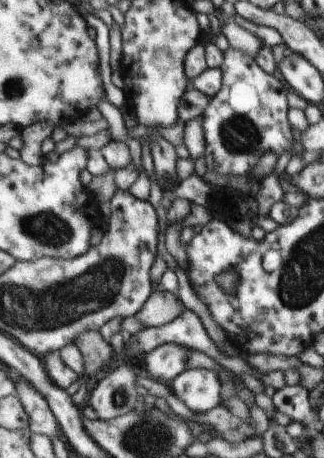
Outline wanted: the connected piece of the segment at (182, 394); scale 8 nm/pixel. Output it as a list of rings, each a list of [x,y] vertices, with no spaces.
[[[190,369],[171,384],[172,391],[194,412],[223,406],[223,384],[218,371]]]

